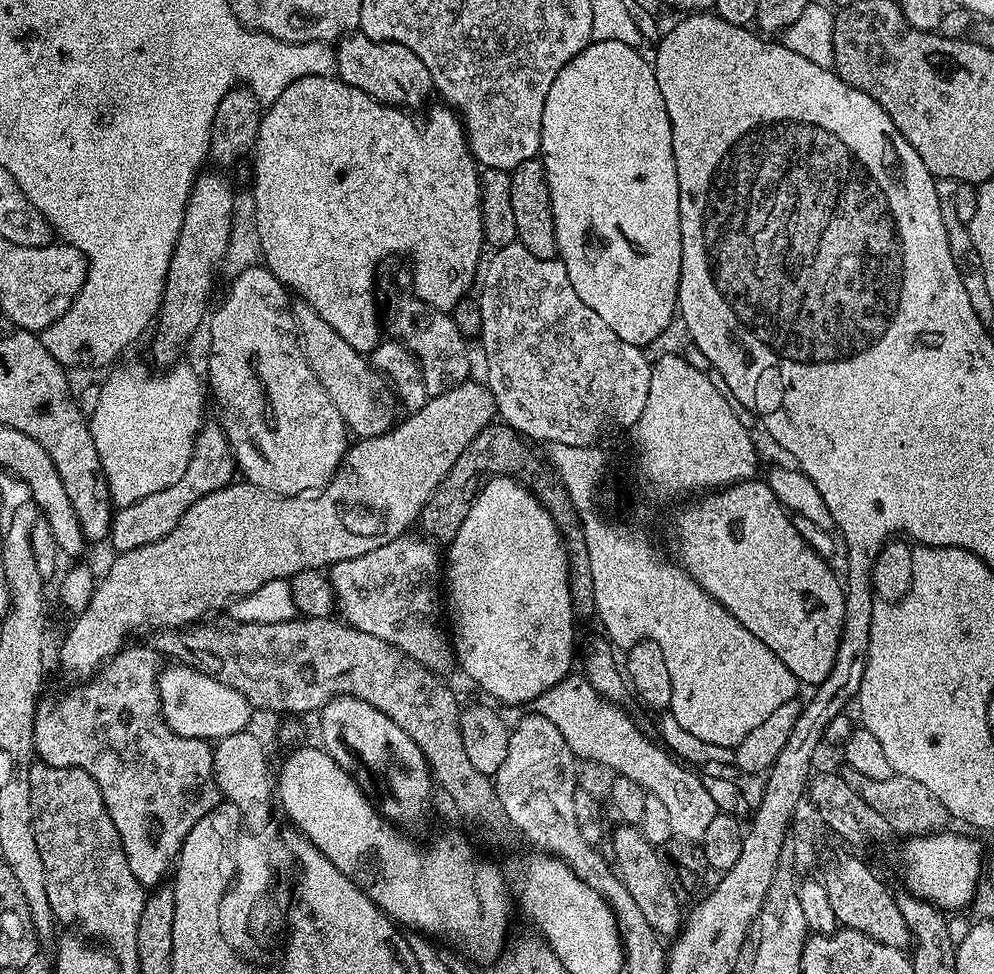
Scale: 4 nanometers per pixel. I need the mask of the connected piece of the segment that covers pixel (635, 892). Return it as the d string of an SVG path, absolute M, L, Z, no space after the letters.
M620 824L613 832L611 829L610 840L611 836L614 871L626 886L626 890L630 890L630 898L634 898L638 910L642 910L646 922L650 922L650 926L661 938L679 936L682 927L682 901L676 897L676 891L668 877L666 861L657 845L646 839L639 827L630 824Z

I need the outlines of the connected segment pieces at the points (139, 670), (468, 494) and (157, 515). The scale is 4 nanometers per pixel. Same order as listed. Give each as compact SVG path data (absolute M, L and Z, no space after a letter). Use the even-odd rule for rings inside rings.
M147 643L144 644L136 644L133 648L131 646L121 648L107 664L95 673L94 678L88 678L77 683L80 685L70 689L65 696L60 696L57 700L41 699L36 705L36 717L34 718L34 746L39 763L46 764L49 768L81 768L98 782L105 800L108 801L109 809L114 810L116 829L120 835L122 846L126 850L126 862L130 862L130 871L133 872L134 878L138 878L138 882L145 890L151 890L163 881L160 879L168 871L168 875L173 871L180 850L184 847L186 834L190 834L192 827L206 814L210 814L212 808L217 808L220 805L222 795L215 782L214 766L212 765L213 745L206 740L186 738L182 734L174 734L174 730L170 730L170 726L166 726L164 717L160 715L160 685L158 681L162 671L162 663L160 664L162 656L155 648Z
M503 422L488 424L478 434L478 438L474 438L474 442L470 442L470 446L462 450L458 462L450 466L450 474L446 474L446 478L436 487L434 494L420 511L419 527L424 527L423 535L433 541L451 542L461 529L462 522L466 522L466 514L469 513L474 498L487 480L492 480L496 476L522 477L524 487L529 488L540 499L540 503L551 512L553 520L563 533L570 557L569 586L573 610L580 618L595 617L594 574L590 574L590 554L586 550L586 537L582 534L582 518L578 518L578 510L574 510L574 502L570 502L570 494L566 494L566 486L562 486L556 469L541 453L539 456L531 447L535 448L509 424Z
M216 422L205 423L196 435L190 466L186 466L186 474L182 474L174 486L166 486L166 490L158 490L158 494L150 494L130 506L115 509L110 529L111 547L116 547L115 551L122 553L138 550L138 546L146 546L150 542L158 542L158 538L166 538L166 534L178 526L182 514L186 514L186 510L190 510L198 498L206 498L206 494L222 490L233 483L235 476L232 475L237 475L237 472L236 458L224 429Z

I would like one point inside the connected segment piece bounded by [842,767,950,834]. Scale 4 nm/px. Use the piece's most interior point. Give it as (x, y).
(907, 806)

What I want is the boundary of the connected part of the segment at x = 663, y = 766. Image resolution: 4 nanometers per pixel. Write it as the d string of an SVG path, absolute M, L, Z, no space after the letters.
M569 674L550 686L550 690L534 701L534 708L558 726L562 738L566 738L566 746L570 746L581 761L597 760L602 767L609 768L609 773L634 778L649 796L657 796L670 813L670 830L675 839L698 842L702 834L706 834L706 826L710 826L710 818L716 816L718 804L709 785L707 788L688 765L718 762L731 767L736 762L735 749L695 737L683 729L670 712L659 715L662 717L656 720L657 733L652 738L647 737L642 734L639 723L624 713L621 705L604 700L583 674Z

